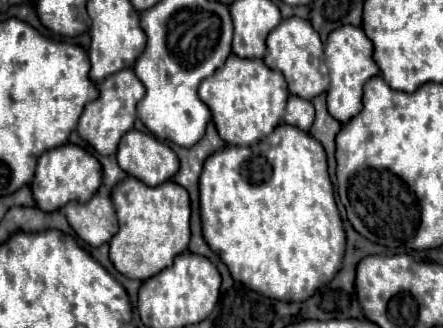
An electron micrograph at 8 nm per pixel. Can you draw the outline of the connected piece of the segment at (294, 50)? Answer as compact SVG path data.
M287 18L283 20L267 38L267 54L265 54L265 64L273 70L281 70L291 94L297 94L301 98L315 98L317 94L325 92L329 86L329 78L325 78L325 58L323 58L323 42L309 24L309 20L303 18Z

